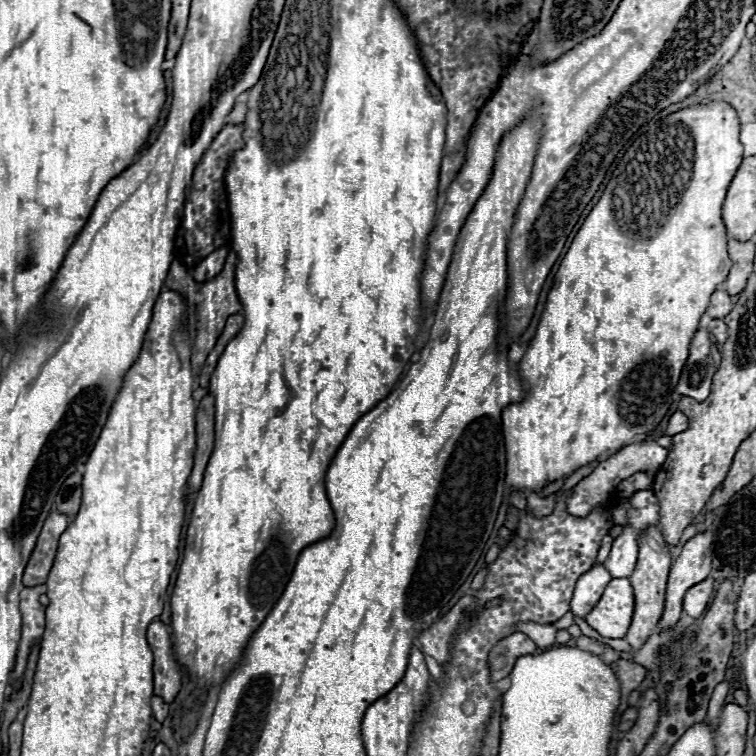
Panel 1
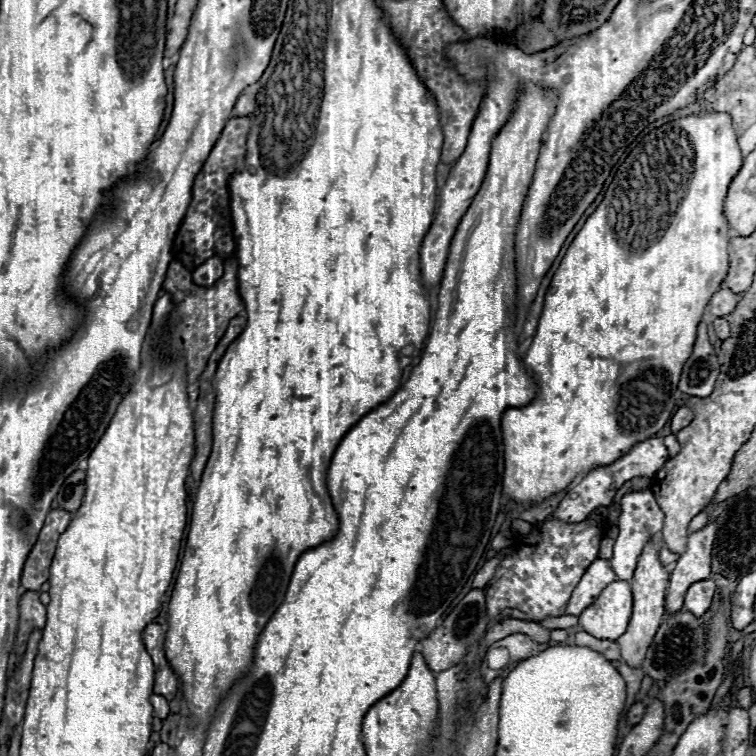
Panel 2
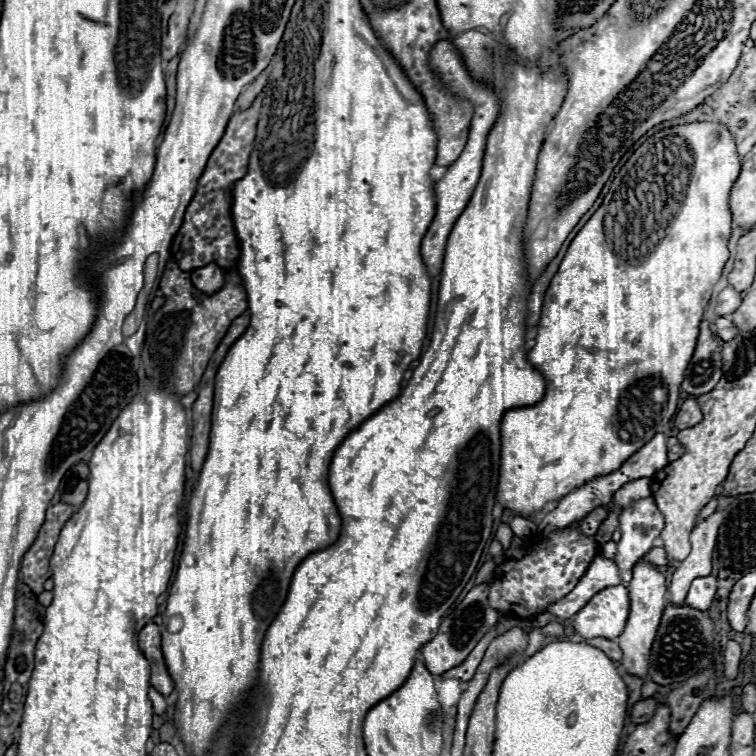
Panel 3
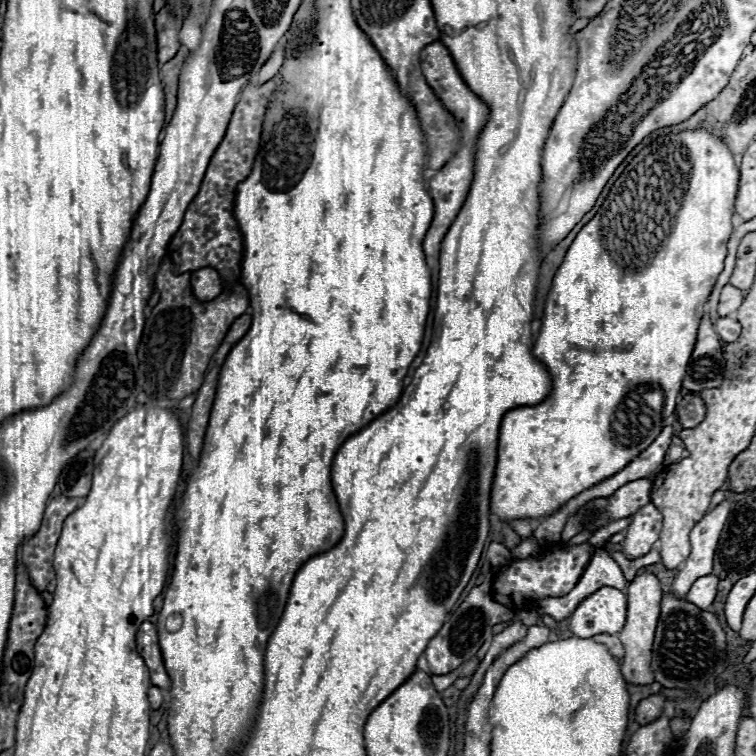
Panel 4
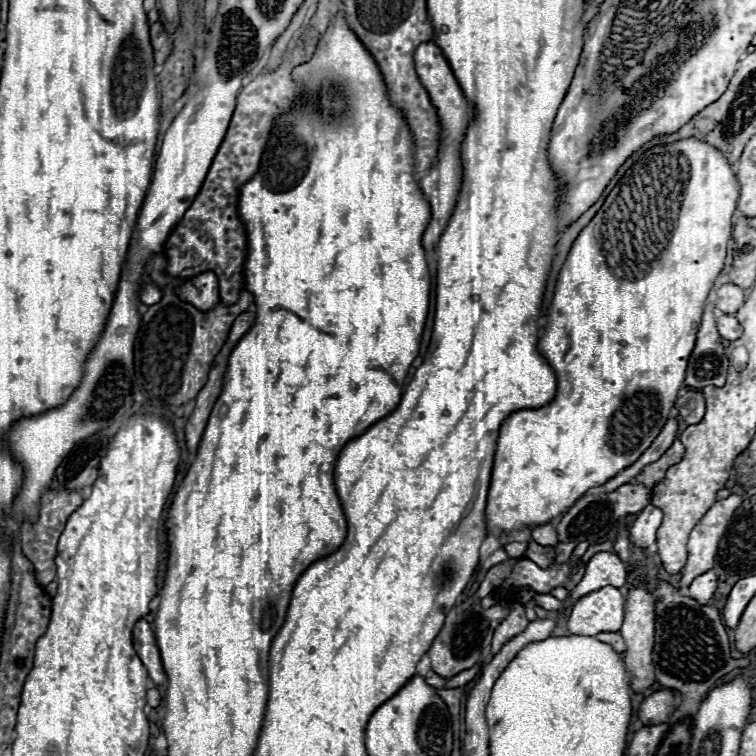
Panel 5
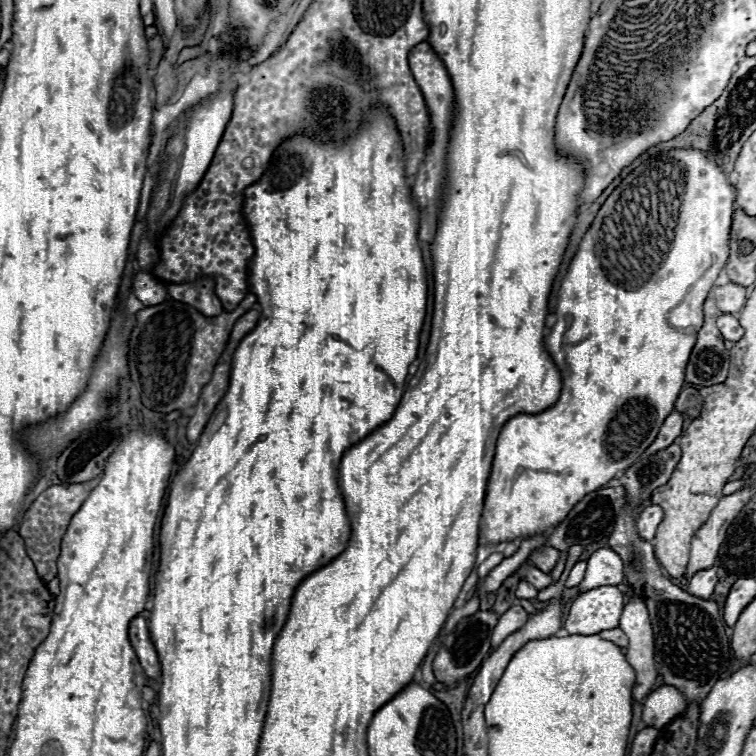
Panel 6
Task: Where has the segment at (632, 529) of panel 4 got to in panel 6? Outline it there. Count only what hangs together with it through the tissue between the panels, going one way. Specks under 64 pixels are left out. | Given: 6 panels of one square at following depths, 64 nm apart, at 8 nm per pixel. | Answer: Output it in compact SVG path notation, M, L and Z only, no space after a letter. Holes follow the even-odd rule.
M652 504L652 506L646 506L644 512L642 512L640 518L638 518L638 524L636 524L638 534L640 534L644 540L652 540L654 534L656 534L658 524L662 522L662 518L664 518L664 512L662 512L660 506L654 506L654 504Z

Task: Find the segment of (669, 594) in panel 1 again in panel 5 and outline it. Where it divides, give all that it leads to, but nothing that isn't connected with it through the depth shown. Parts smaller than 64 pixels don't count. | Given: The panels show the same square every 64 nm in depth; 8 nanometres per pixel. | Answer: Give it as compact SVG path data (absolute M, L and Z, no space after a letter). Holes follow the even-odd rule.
M732 494L724 500L718 500L706 516L700 520L700 524L692 530L690 542L688 542L688 562L682 570L680 588L688 588L690 582L708 572L714 564L714 556L718 552L718 542L734 514L734 510L742 504L740 494Z

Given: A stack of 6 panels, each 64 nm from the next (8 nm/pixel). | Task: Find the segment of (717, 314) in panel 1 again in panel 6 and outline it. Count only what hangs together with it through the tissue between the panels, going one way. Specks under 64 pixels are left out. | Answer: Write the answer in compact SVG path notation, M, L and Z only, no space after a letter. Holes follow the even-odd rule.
M734 282L714 288L714 296L724 314L736 314L746 304L746 288Z

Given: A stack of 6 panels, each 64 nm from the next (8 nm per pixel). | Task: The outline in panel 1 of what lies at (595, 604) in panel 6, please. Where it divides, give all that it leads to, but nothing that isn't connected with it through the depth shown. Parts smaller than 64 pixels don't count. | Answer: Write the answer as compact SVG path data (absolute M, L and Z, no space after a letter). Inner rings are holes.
M614 578L584 620L604 638L624 638L634 612L634 592L628 578Z

